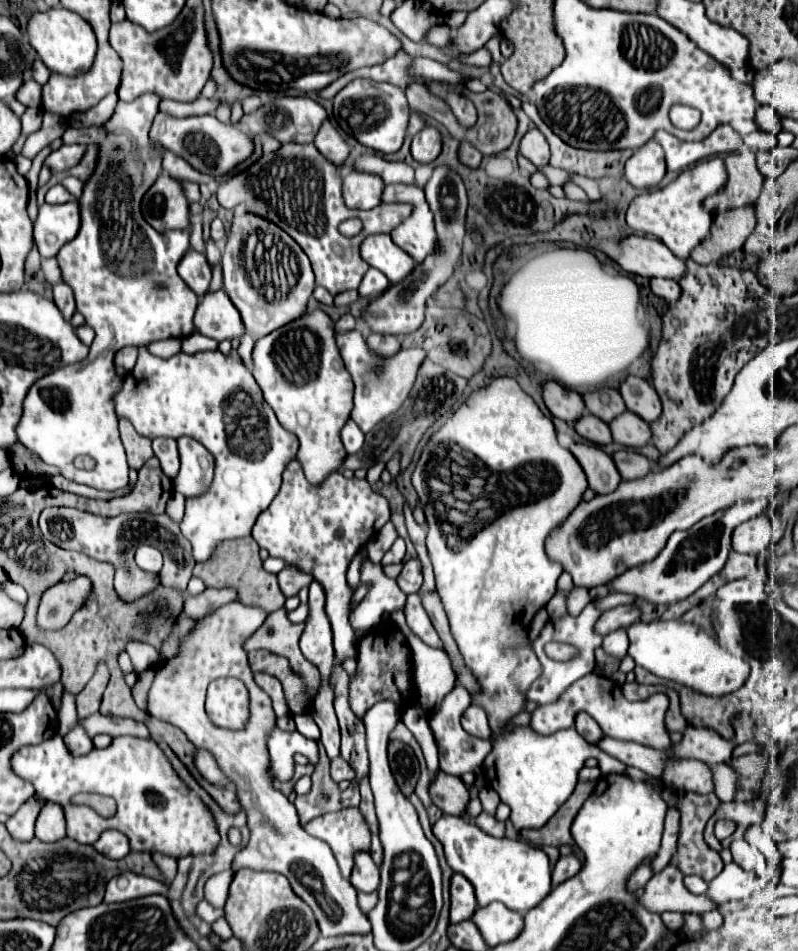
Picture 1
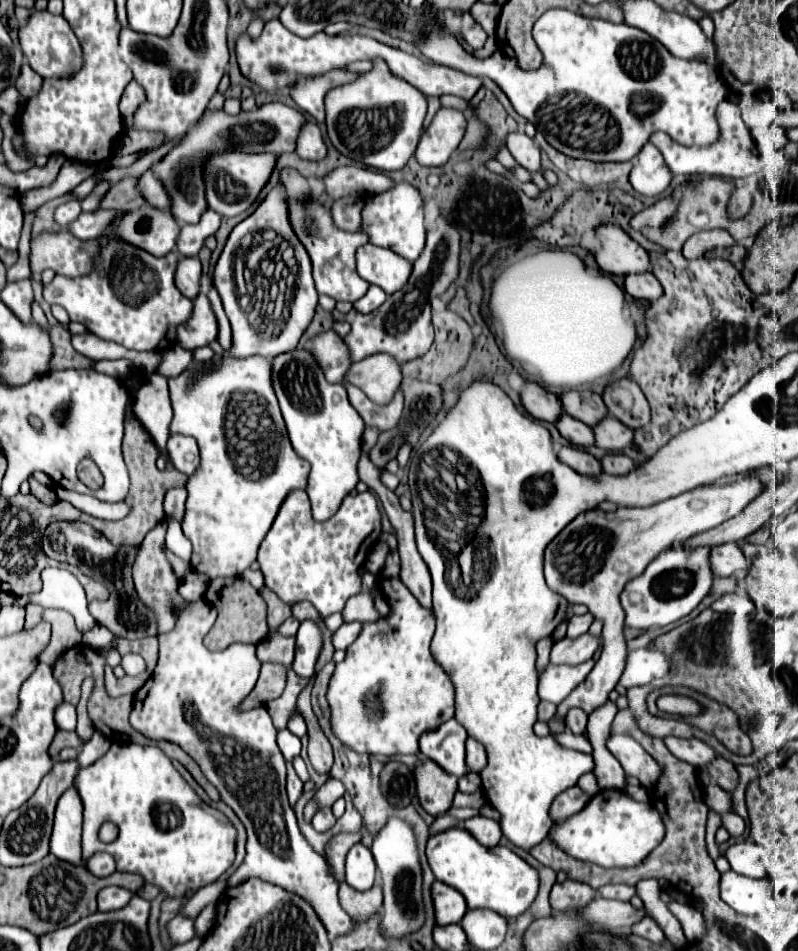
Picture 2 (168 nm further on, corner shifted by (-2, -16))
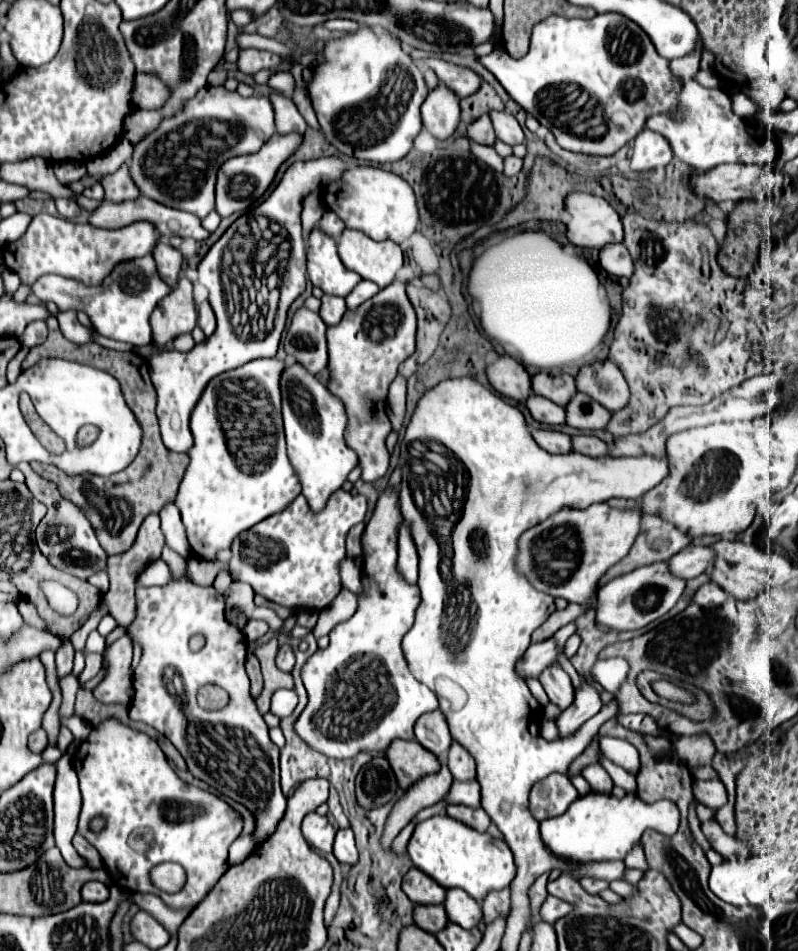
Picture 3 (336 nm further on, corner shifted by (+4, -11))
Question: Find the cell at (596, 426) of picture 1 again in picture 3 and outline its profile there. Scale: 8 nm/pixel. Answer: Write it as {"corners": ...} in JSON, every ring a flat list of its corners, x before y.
{"corners":[[531,395,525,405,531,411,535,421,545,423,545,425,565,425,565,409,555,405,553,401,537,397,537,395]]}

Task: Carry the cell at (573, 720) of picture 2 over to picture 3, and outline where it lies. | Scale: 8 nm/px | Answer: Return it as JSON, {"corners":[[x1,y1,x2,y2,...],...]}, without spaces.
{"corners":[[553,665,539,675,539,681,549,695,549,701,555,703,561,711,565,711,573,703,573,683,571,677,561,669,561,665]]}

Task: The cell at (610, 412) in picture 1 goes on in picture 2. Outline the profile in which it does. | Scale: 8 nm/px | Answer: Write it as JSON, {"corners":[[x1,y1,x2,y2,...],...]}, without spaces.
{"corners":[[569,390,559,396,559,402,563,406,563,412,585,422,587,426,593,426,601,418,607,416,607,408,603,404,601,394,591,390]]}

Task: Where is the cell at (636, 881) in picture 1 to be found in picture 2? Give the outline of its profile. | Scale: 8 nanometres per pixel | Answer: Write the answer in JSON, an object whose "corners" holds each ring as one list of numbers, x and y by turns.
{"corners":[[605,884,597,892,603,898,613,898,613,900,631,900,631,896,635,896,635,888,627,884]]}

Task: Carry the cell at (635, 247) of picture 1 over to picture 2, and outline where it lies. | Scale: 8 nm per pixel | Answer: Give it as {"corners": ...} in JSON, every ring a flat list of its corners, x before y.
{"corners":[[599,224,595,228,595,238,599,240,595,260,601,270,619,276,649,272,649,258,645,248,641,248,621,226]]}

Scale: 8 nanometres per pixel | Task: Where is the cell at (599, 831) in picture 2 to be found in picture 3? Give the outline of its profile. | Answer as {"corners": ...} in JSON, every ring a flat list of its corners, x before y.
{"corners":[[591,791,589,795,579,797,561,817,543,821,541,839,555,855,569,857,579,863,623,861,639,843,643,831,655,829,661,835,675,835,679,823,679,809,671,801,657,801,649,805,633,793,617,799,609,793]]}

